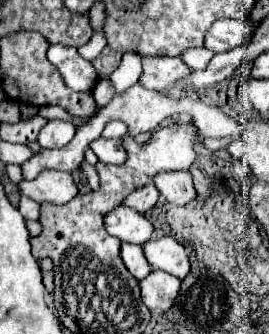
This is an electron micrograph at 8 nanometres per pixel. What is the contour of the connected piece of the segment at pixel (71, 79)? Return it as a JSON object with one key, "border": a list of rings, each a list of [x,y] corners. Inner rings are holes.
{"border":[[[53,44],[47,50],[47,58],[61,72],[65,84],[75,92],[93,92],[99,82],[99,72],[91,62],[79,56],[77,48]]]}

